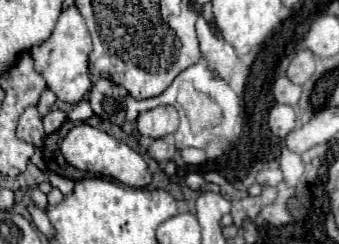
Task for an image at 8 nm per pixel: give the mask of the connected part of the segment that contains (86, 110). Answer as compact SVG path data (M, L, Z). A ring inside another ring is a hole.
M82 99L80 103L76 103L72 107L72 111L66 115L66 123L82 123L86 119L90 119L94 113L92 113L92 107L86 99Z

